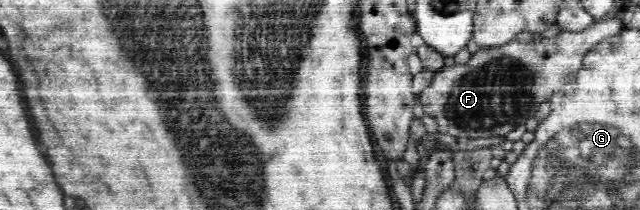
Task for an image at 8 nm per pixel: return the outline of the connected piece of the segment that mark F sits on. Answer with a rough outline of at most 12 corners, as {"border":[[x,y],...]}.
{"border":[[620,16],[481,48],[417,98],[438,132],[506,136]]}

